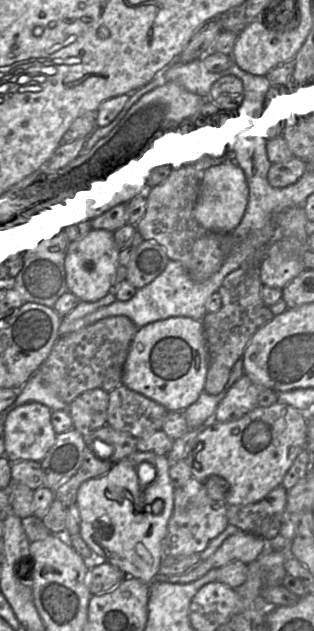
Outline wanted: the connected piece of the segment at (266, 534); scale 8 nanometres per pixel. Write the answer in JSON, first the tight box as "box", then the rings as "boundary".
{"box":[228,486,288,542],"boundary":[[[279,486],[259,502],[228,506],[229,524],[242,532],[261,537],[267,542],[272,540],[281,529],[287,503],[287,492],[288,490]]]}

